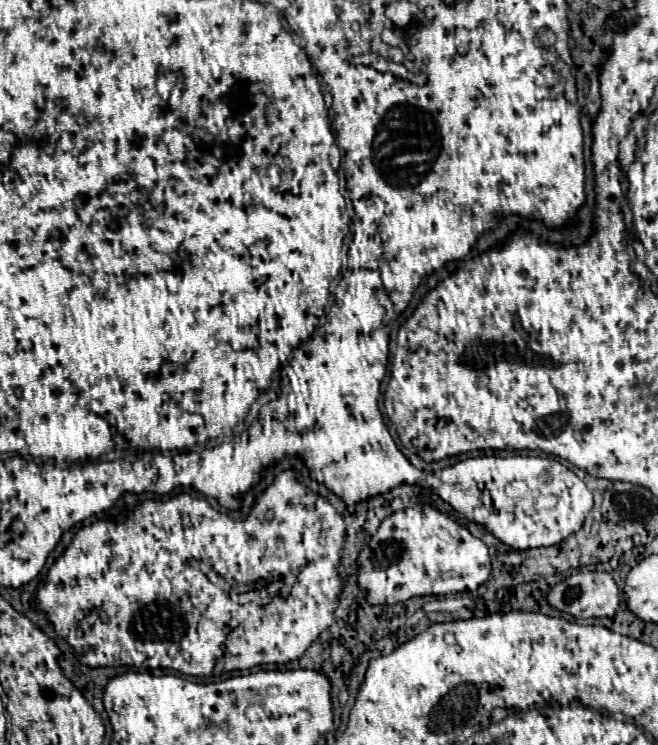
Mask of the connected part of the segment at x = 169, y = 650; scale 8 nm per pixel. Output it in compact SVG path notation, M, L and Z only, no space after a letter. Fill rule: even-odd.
M283 471L275 477L273 485L263 491L263 495L257 499L257 505L249 513L245 521L235 521L225 513L215 511L207 501L189 497L187 493L179 493L169 501L143 501L133 513L125 517L123 523L115 521L97 521L93 525L81 527L77 535L73 537L71 545L65 549L65 553L53 563L53 567L47 573L47 579L37 589L37 599L41 611L47 613L49 621L53 623L55 631L73 647L75 657L89 667L117 667L117 665L129 665L129 667L149 667L149 669L175 669L185 675L197 675L197 677L209 677L213 675L213 669L221 669L223 673L231 671L247 671L257 665L265 663L287 663L293 659L299 659L305 649L319 637L321 631L331 627L333 623L333 611L338 605L338 598L343 589L343 579L337 573L339 553L345 541L345 523L337 515L335 507L315 497L307 491L305 485L299 483L295 471ZM289 571L297 571L297 583L293 585L291 593L287 597L281 595L283 589L283 577ZM251 583L249 591L239 593L237 585Z

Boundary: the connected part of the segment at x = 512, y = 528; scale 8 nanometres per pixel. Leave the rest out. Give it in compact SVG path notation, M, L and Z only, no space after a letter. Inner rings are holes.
M475 457L461 461L449 467L449 487L439 487L439 495L447 501L455 511L463 513L469 521L483 525L491 535L513 549L533 549L533 547L551 547L567 539L571 533L577 533L593 509L593 495L585 487L585 483L565 465L551 457ZM483 491L489 491L493 503L483 503Z

